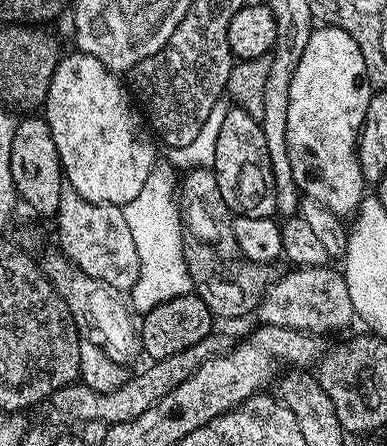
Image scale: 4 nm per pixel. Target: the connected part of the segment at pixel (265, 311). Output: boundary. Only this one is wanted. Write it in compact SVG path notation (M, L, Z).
M332 265L306 266L304 268L290 269L290 274L285 274L276 279L273 285L265 292L264 298L260 299L255 314L261 317L260 321L266 326L290 326L292 330L301 330L305 334L322 336L332 330L341 330L349 321L354 321L355 315L351 304L351 292L345 282L344 273L340 269L332 270Z

